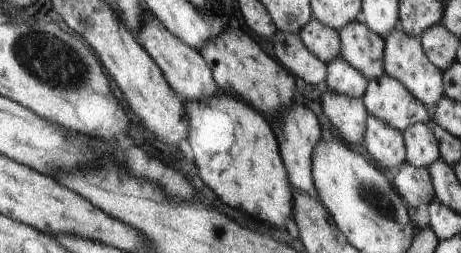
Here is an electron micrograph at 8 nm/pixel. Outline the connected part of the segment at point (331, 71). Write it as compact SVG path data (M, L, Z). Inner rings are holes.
M341 56L326 64L326 85L330 91L361 99L365 94L368 80Z

